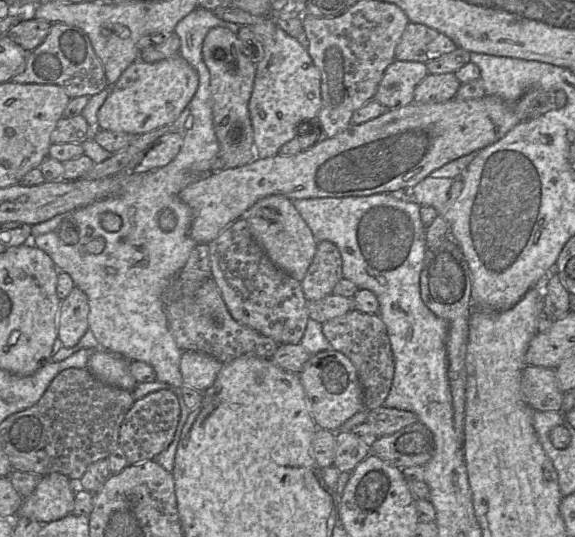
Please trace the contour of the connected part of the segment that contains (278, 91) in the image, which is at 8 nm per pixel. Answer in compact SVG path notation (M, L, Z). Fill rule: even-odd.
M267 18L262 23L248 26L264 49L264 57L256 64L254 85L248 104L253 128L255 158L264 159L278 154L281 146L295 139L299 134L298 127L300 124L311 122L314 125L322 105L321 74L308 51L296 38L284 32L273 19Z

